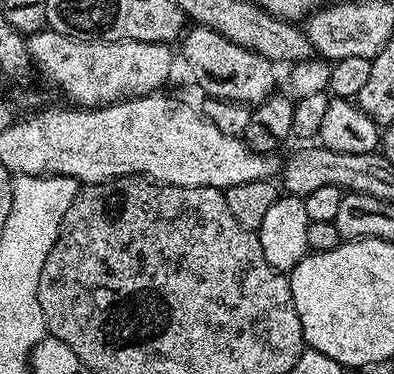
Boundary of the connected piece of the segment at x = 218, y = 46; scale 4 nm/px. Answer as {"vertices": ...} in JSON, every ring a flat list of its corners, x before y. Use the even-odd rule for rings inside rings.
{"vertices":[[193,25,184,32,181,51,193,79,210,99,226,99,229,103,256,105,274,94,277,83,275,65,267,57,235,45,210,27],[185,43,185,44,184,44]]}

